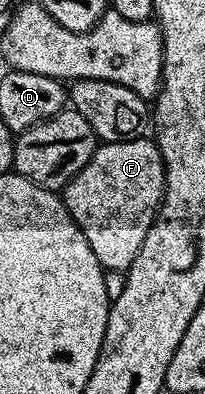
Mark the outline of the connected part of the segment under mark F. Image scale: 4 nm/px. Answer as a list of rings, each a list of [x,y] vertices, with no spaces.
[[[147,136],[97,144],[86,167],[64,186],[62,200],[102,268],[128,270],[164,200],[164,160],[160,148]]]

